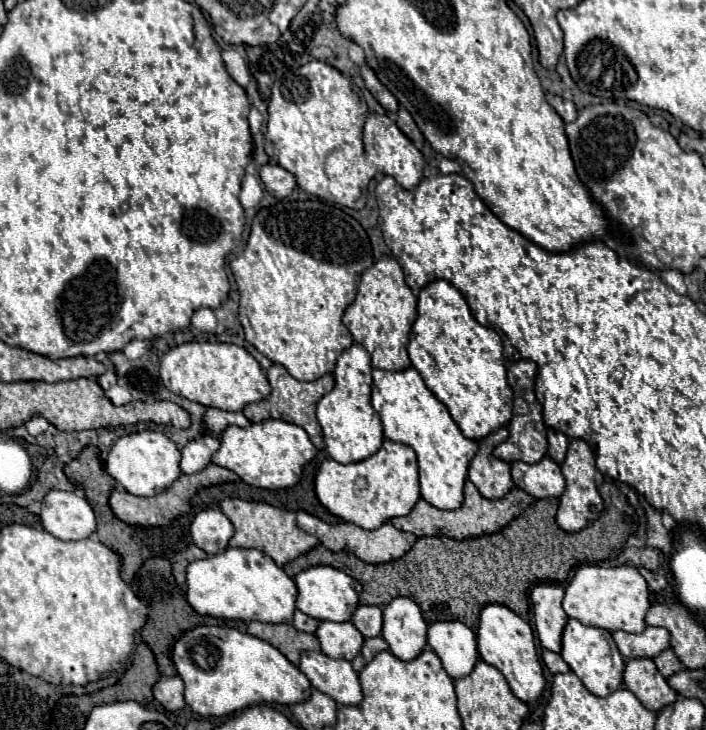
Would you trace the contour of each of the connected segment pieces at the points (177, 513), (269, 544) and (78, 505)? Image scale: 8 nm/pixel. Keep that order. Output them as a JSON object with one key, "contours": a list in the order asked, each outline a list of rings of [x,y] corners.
{"contours":[[[[210,463],[202,473],[180,475],[178,481],[170,489],[166,489],[160,495],[154,495],[154,497],[136,497],[136,495],[132,495],[124,489],[114,489],[112,495],[110,495],[110,507],[112,507],[114,515],[128,525],[144,525],[144,527],[146,525],[164,525],[164,521],[172,521],[172,519],[182,517],[190,511],[190,499],[194,497],[196,491],[210,487],[210,485],[228,483],[228,481],[240,481],[240,477],[236,473],[232,473],[230,469],[224,469],[224,467]]],[[[224,499],[220,503],[222,513],[232,521],[232,525],[236,527],[234,537],[230,539],[230,547],[246,547],[246,549],[260,549],[266,555],[270,555],[276,565],[286,565],[288,561],[296,559],[302,553],[308,553],[310,549],[314,549],[320,541],[298,529],[296,525],[296,513],[292,511],[282,511],[278,507],[272,507],[268,503],[256,503],[256,501],[242,501],[242,499]]],[[[50,491],[42,501],[42,525],[62,541],[86,539],[96,531],[96,515],[86,497],[68,491]]]]}

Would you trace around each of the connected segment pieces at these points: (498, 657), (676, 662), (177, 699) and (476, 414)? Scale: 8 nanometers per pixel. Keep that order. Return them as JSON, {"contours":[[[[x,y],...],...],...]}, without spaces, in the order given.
{"contours":[[[[486,605],[482,609],[478,627],[478,651],[488,665],[496,667],[506,677],[508,685],[512,687],[512,693],[520,701],[532,703],[542,695],[546,681],[536,651],[532,627],[524,619],[520,619],[514,611],[510,611],[506,605]]],[[[672,649],[662,651],[662,653],[654,659],[654,663],[656,663],[658,671],[660,671],[664,677],[670,677],[670,675],[674,675],[674,673],[678,673],[678,671],[682,669],[682,663],[680,663],[680,659],[676,657],[676,653],[674,653]]],[[[162,677],[154,685],[154,699],[160,701],[168,711],[182,709],[184,703],[184,681],[176,677]]],[[[432,281],[420,291],[418,317],[412,325],[412,341],[408,343],[408,355],[412,365],[422,375],[426,387],[448,407],[452,419],[458,423],[464,437],[478,441],[510,423],[514,395],[506,381],[502,339],[494,329],[484,327],[474,319],[466,299],[450,281]]]]}

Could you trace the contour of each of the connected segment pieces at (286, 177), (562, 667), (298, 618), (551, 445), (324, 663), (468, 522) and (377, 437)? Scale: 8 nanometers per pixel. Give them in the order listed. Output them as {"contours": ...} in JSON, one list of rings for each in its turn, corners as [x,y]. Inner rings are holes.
{"contours":[[[[264,165],[260,169],[260,179],[266,185],[268,193],[278,199],[288,197],[296,187],[296,177],[280,165]]],[[[542,651],[542,661],[544,661],[544,665],[552,671],[552,673],[568,673],[570,671],[570,667],[566,665],[566,661],[562,659],[562,655],[558,655],[558,653],[554,653],[554,651]]],[[[296,611],[296,613],[294,613],[294,621],[292,621],[292,625],[294,625],[296,629],[304,631],[304,633],[316,633],[316,629],[318,629],[320,621],[318,621],[318,619],[314,619],[314,617],[308,617],[306,613]]],[[[548,429],[548,455],[556,463],[562,463],[566,451],[568,451],[568,437],[556,429]]],[[[320,651],[302,653],[300,671],[310,679],[312,687],[326,693],[340,705],[358,705],[362,687],[358,673],[346,659],[332,659]]],[[[466,481],[466,487],[464,487],[464,503],[460,509],[456,511],[442,511],[442,509],[436,509],[432,507],[430,503],[426,503],[424,499],[420,499],[414,509],[410,511],[410,515],[406,517],[394,517],[392,519],[392,525],[400,531],[410,531],[414,533],[416,537],[426,537],[426,535],[446,535],[446,537],[452,537],[452,539],[468,539],[468,537],[480,537],[480,535],[490,535],[490,533],[496,533],[500,531],[502,527],[506,527],[514,517],[518,517],[532,501],[534,497],[528,495],[526,491],[514,487],[508,495],[504,495],[502,499],[486,499],[478,493],[478,489],[474,487],[474,483]]],[[[354,343],[350,349],[346,349],[336,363],[334,369],[336,385],[330,393],[326,393],[318,401],[318,421],[324,431],[324,443],[330,457],[338,463],[358,463],[374,455],[384,441],[382,435],[382,421],[380,415],[372,409],[370,403],[370,391],[372,391],[372,361],[370,353]]]]}

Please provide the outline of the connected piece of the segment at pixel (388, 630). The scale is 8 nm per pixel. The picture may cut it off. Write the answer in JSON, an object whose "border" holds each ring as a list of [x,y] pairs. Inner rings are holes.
{"border":[[[396,597],[396,601],[384,607],[382,637],[398,659],[412,661],[424,651],[426,629],[420,607],[410,597]]]}

